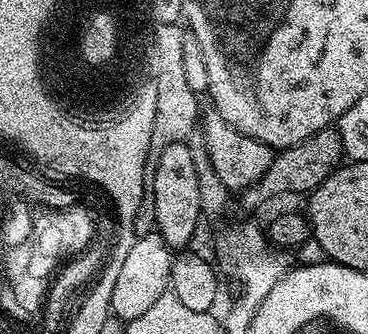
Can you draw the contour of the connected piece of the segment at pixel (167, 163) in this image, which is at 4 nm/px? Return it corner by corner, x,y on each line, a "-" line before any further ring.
170,142
161,147
155,168
155,220
156,233
163,236
170,248
188,247
194,232
202,225
199,176
196,175
192,147
185,142

